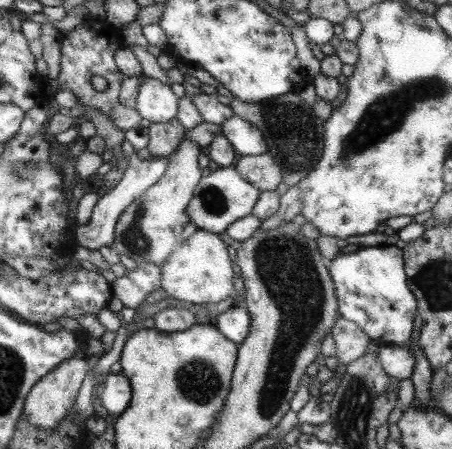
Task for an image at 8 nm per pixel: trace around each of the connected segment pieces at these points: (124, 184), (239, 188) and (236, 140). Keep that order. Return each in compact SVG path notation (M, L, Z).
M123 140L121 143L121 153L127 160L127 167L123 171L121 179L117 184L104 195L97 199L91 216L86 224L80 226L75 224L75 228L72 228L71 235L73 235L73 241L83 248L90 248L91 250L99 250L99 247L111 246L113 243L113 229L115 229L115 222L117 218L125 211L125 208L133 202L142 192L145 192L149 186L153 186L157 182L158 178L163 176L165 168L167 168L167 162L169 158L153 158L151 160L139 160L136 156L136 152L133 147Z
M233 166L213 167L211 171L199 179L191 198L186 205L186 214L197 229L218 234L225 232L235 220L252 214L255 201L260 190L250 182L241 178Z
M232 115L220 125L221 135L231 144L237 157L258 156L266 153L262 135L249 122Z

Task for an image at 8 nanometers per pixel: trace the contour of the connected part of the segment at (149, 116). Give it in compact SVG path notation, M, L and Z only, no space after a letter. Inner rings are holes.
M146 78L138 87L135 111L141 119L153 124L163 124L172 120L178 110L178 98L170 86Z

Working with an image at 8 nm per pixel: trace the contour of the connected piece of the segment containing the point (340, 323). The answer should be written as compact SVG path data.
M340 316L335 320L329 332L337 353L334 358L339 364L345 366L357 361L357 358L363 357L366 353L370 338L354 322Z

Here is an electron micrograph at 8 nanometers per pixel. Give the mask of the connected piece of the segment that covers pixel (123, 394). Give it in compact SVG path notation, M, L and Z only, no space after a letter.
M120 372L116 374L107 373L103 381L103 388L99 394L101 406L106 408L109 414L120 415L131 399L131 386L129 381Z

